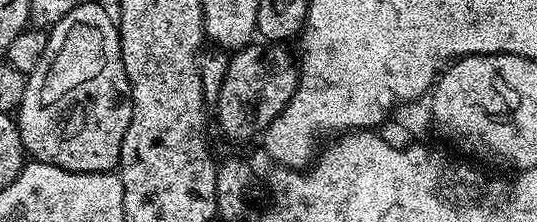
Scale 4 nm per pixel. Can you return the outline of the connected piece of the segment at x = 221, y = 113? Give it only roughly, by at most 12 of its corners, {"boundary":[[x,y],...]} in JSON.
{"boundary":[[280,42],[227,61],[214,101],[228,136],[263,133],[296,92]]}

